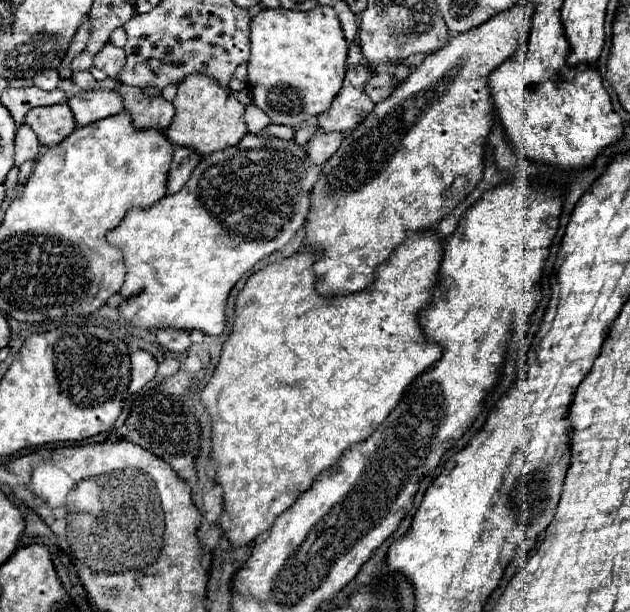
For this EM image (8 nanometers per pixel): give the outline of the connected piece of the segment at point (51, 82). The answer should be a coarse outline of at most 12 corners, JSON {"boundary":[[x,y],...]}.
{"boundary":[[44,69],[34,77],[34,85],[44,91],[58,87],[58,71]]}

